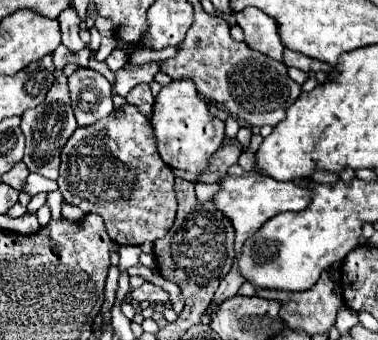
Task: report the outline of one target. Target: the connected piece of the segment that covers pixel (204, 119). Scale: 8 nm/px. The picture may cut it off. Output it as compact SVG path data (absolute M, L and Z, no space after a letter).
M189 79L173 81L161 89L155 99L151 125L163 161L173 169L191 171L195 175L207 171L207 159L211 159L211 155L223 147L225 139L225 123L209 113L207 103L199 97L195 85Z

